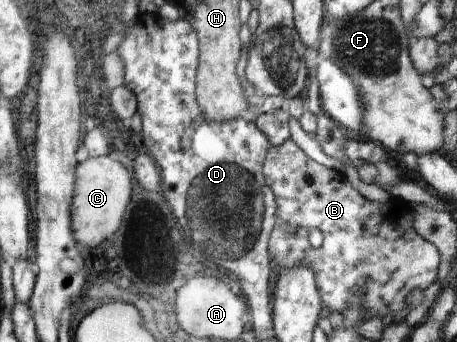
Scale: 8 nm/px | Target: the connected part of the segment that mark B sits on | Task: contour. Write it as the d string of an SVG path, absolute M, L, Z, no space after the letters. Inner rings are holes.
M291 139L280 146L270 146L262 173L276 202L274 230L271 231L267 246L270 259L282 269L306 264L314 272L316 288L322 298L323 307L342 313L354 298L360 296L364 302L364 321L371 318L386 318L390 314L394 318L393 322L402 322L411 311L406 296L412 290L425 291L437 280L441 262L440 252L432 242L421 238L412 228L412 224L408 226L402 224L402 222L412 222L413 208L406 200L390 197L390 200L384 204L368 201L348 182L344 173L325 168L312 158L308 158ZM384 222L386 226L390 224L394 226L396 222L396 240L394 240L394 232L388 236L386 232L382 234L382 230L374 230L374 228L382 228ZM290 227L295 229L293 233L289 232ZM314 229L320 230L324 235L324 242L320 248L312 247L308 240L310 231Z

